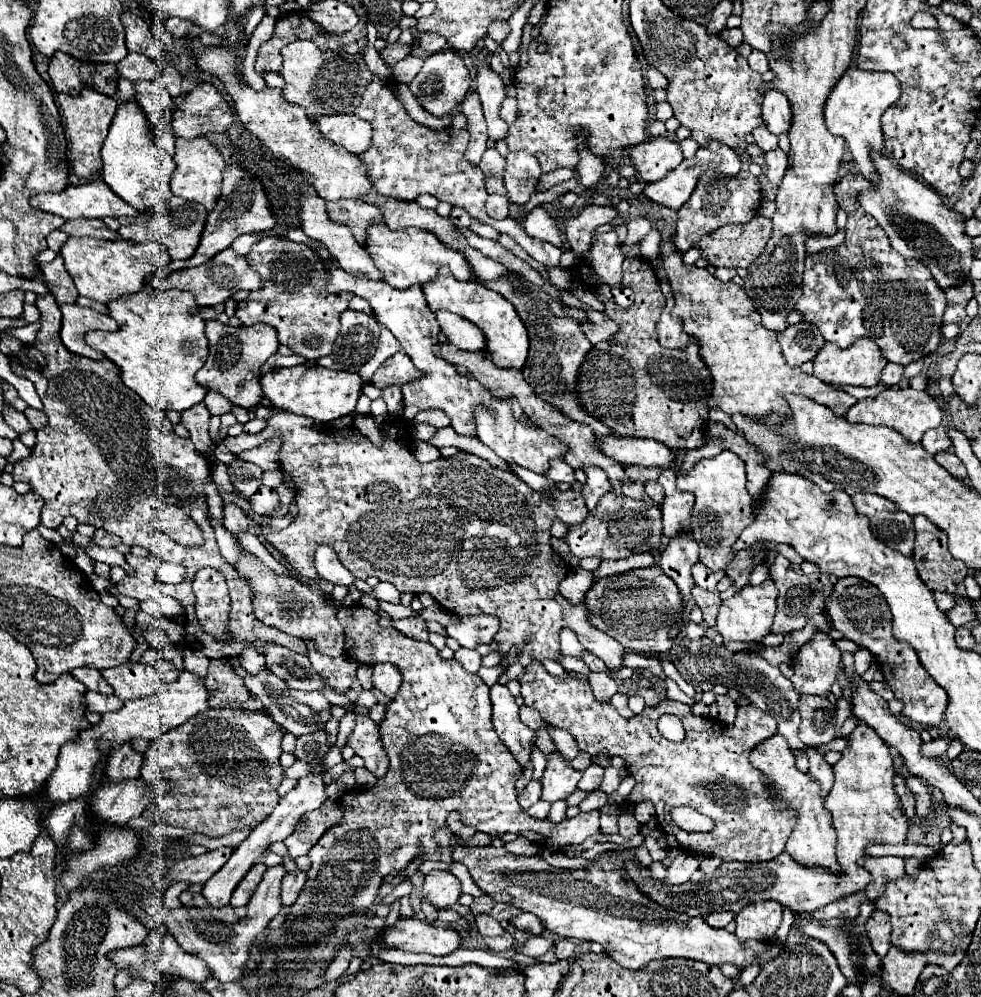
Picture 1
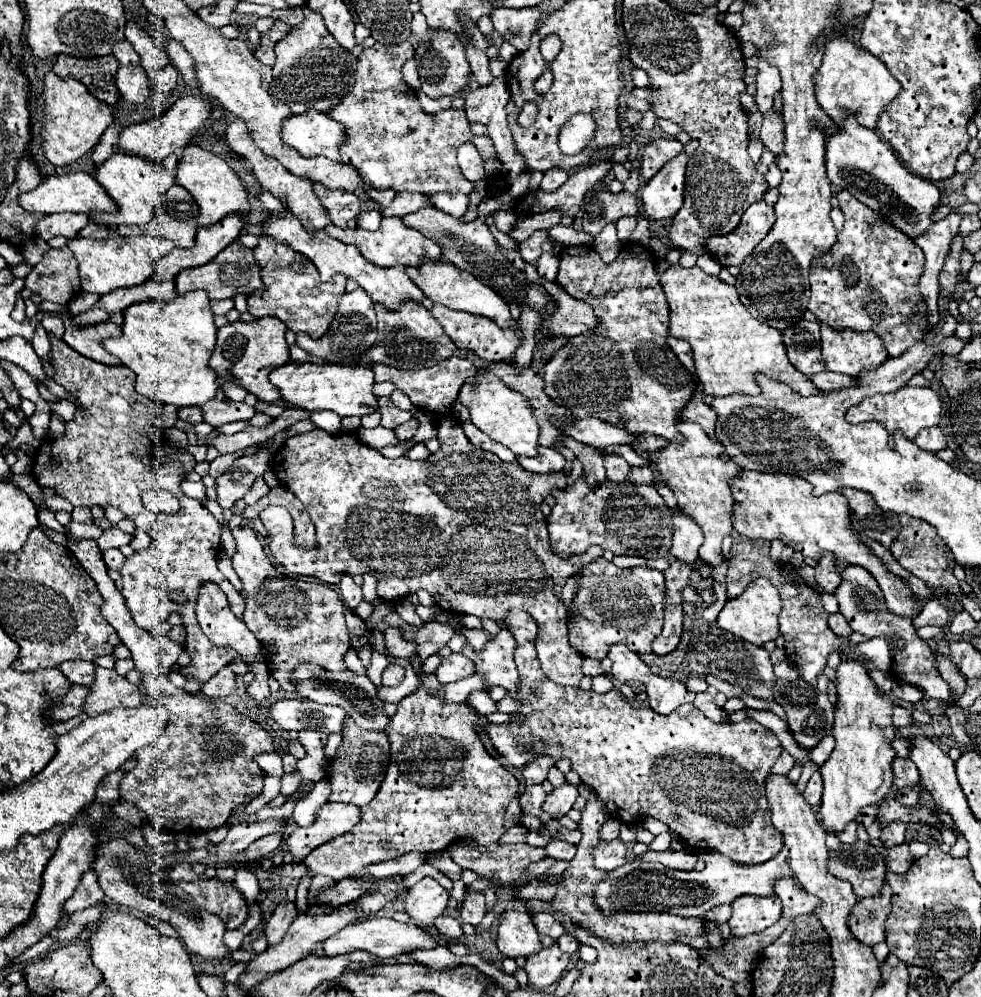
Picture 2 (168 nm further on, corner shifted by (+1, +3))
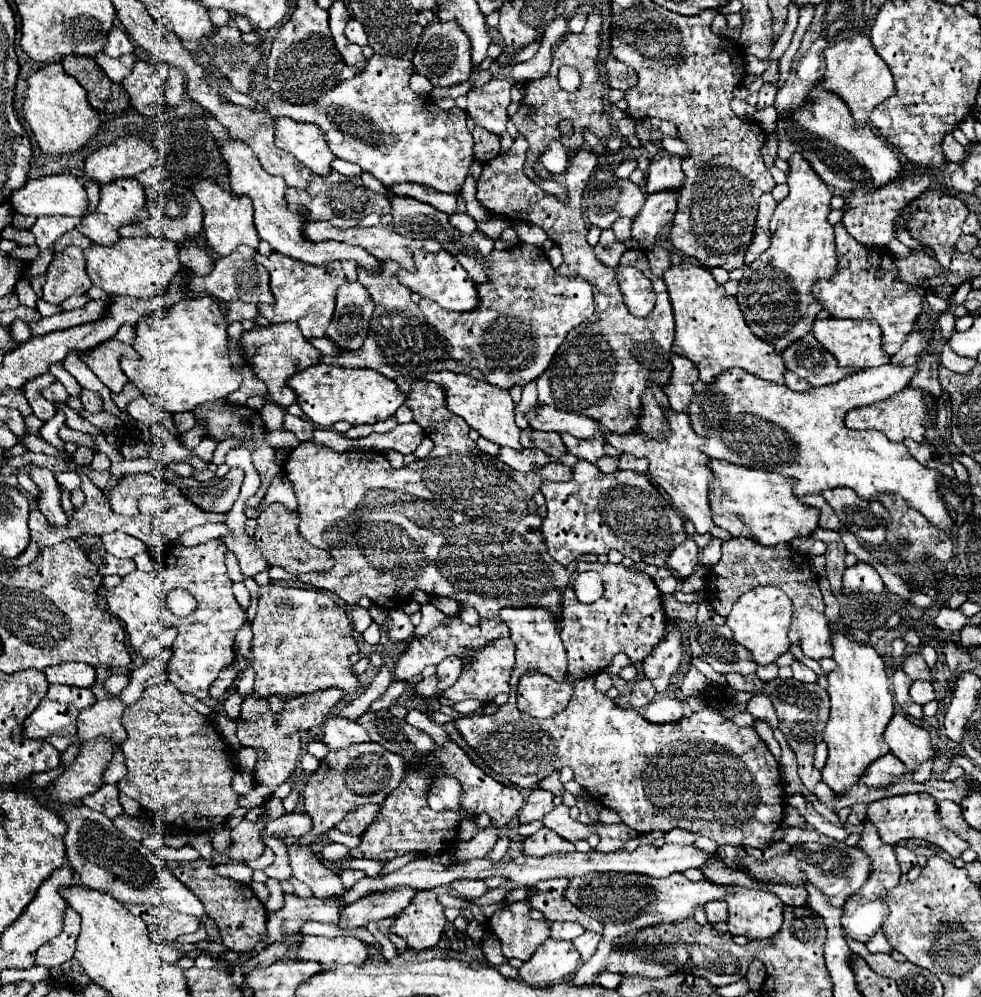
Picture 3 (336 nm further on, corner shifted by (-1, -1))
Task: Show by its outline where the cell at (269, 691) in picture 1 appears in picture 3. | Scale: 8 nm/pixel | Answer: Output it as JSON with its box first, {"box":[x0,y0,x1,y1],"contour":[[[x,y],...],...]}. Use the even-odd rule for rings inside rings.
{"box":[325,717,371,751],"contour":[[[329,717],[325,721],[325,727],[327,727],[327,747],[331,751],[345,749],[353,743],[371,741],[367,729],[355,721],[347,721],[341,717]]]}

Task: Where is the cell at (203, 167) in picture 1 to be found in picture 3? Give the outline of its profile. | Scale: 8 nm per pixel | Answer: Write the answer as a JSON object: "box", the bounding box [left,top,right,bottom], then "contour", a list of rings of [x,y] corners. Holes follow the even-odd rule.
{"box":[193,179,259,255],"contour":[[[209,179],[195,183],[193,193],[203,207],[203,235],[207,239],[207,245],[217,255],[229,255],[239,245],[249,245],[249,247],[257,249],[259,235],[257,235],[257,229],[253,225],[253,205],[251,205],[251,201],[231,197],[231,193],[223,191],[215,181],[209,181]]]}

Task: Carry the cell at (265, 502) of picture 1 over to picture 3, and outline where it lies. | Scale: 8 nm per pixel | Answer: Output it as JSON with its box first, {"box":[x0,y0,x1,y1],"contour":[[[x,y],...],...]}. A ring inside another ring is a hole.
{"box":[193,399,281,507],"contour":[[[221,399],[221,401],[197,405],[193,409],[193,415],[195,415],[197,421],[205,421],[205,435],[207,437],[213,437],[213,439],[219,439],[219,441],[225,441],[225,439],[233,437],[233,439],[237,439],[241,443],[241,447],[245,447],[245,449],[251,451],[251,461],[253,461],[253,465],[255,465],[255,469],[257,469],[257,473],[261,477],[261,487],[259,487],[259,491],[253,497],[249,497],[245,501],[245,505],[247,507],[257,507],[259,501],[263,499],[263,495],[267,493],[267,487],[271,485],[271,479],[281,473],[281,467],[273,461],[275,447],[269,441],[265,441],[265,437],[263,437],[267,429],[263,425],[261,413],[249,409],[247,405],[233,405],[227,399]]]}

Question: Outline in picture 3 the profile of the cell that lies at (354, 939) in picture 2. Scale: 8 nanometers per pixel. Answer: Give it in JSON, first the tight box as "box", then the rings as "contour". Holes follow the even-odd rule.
{"box":[297,935,369,969],"contour":[[[303,935],[299,943],[297,957],[299,961],[315,961],[325,969],[333,969],[337,965],[363,965],[369,955],[365,943],[355,937],[311,937]]]}

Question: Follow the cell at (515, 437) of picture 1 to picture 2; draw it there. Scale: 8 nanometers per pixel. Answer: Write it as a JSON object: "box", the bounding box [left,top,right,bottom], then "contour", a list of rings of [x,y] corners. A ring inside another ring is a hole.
{"box":[459,373,539,457],"contour":[[[479,373],[475,387],[471,387],[471,385],[461,387],[459,399],[463,405],[469,407],[473,425],[477,425],[493,441],[509,447],[515,455],[537,457],[539,425],[537,425],[535,409],[531,407],[529,399],[523,397],[523,393],[509,389],[499,377],[489,377],[489,375]]]}

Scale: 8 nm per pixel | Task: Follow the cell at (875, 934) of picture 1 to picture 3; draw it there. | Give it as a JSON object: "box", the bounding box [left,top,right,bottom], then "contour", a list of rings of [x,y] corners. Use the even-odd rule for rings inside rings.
{"box":[841,821,901,943],"contour":[[[865,821],[865,829],[861,833],[861,841],[857,843],[857,847],[863,849],[863,853],[871,859],[871,873],[869,873],[869,879],[865,881],[865,885],[845,901],[841,923],[843,923],[843,929],[845,929],[845,933],[849,937],[853,937],[853,939],[857,939],[861,943],[867,943],[881,929],[883,921],[887,919],[885,895],[895,887],[895,883],[899,883],[901,871],[899,871],[897,853],[893,849],[893,845],[887,845],[887,843],[881,841],[879,831],[875,829],[873,823]]]}

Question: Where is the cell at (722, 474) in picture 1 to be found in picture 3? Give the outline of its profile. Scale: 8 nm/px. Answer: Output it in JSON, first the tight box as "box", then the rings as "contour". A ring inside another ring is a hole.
{"box":[605,409,713,533],"contour":[[[669,409],[669,411],[665,411],[665,417],[667,417],[667,425],[671,429],[669,437],[665,437],[665,439],[647,437],[637,425],[633,431],[623,433],[623,435],[605,433],[605,441],[623,453],[631,453],[635,457],[649,459],[651,477],[657,481],[659,487],[663,487],[669,493],[669,497],[673,499],[679,513],[685,519],[693,521],[693,525],[697,527],[697,533],[709,533],[709,529],[713,527],[711,511],[709,511],[711,509],[709,507],[709,487],[713,481],[713,473],[707,469],[709,457],[699,451],[699,445],[703,445],[703,437],[695,435],[695,431],[689,425],[689,417],[685,413],[677,413],[677,411]]]}

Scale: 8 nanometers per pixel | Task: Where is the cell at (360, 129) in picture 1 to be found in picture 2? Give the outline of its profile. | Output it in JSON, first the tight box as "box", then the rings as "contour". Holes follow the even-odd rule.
{"box":[283,109,345,161],"contour":[[[317,109],[289,117],[283,127],[283,141],[295,147],[303,157],[323,155],[331,161],[337,161],[345,139],[345,127]]]}

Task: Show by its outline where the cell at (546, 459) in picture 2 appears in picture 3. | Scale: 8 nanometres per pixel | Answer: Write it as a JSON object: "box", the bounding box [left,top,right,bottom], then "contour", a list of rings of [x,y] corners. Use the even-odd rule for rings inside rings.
{"box":[497,447,551,471],"contour":[[[501,447],[499,449],[499,455],[497,455],[499,461],[507,463],[509,467],[517,469],[517,471],[531,471],[531,469],[537,469],[539,465],[547,465],[551,461],[549,455],[545,455],[541,449],[523,449],[523,451],[515,451],[515,449],[507,449],[507,447]]]}

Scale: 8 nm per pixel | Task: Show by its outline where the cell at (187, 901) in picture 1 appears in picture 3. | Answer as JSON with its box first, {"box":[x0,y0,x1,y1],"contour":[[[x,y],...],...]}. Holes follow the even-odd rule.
{"box":[167,857,267,953],"contour":[[[199,857],[197,861],[187,861],[187,863],[171,861],[171,863],[167,863],[167,867],[171,869],[171,873],[185,887],[189,887],[195,893],[195,897],[197,897],[197,885],[203,885],[199,889],[199,901],[205,905],[205,913],[219,925],[221,937],[223,937],[223,945],[225,945],[227,951],[247,953],[259,941],[263,941],[263,937],[267,933],[267,929],[265,929],[267,911],[265,911],[265,905],[261,905],[261,901],[253,895],[253,891],[251,891],[249,885],[233,881],[229,877],[217,875],[215,873],[215,865],[211,865],[203,857]]]}

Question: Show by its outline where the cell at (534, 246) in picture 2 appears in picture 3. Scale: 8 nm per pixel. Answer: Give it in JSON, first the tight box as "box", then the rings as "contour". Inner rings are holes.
{"box":[419,243,595,389],"contour":[[[517,243],[503,251],[493,251],[485,265],[485,293],[479,291],[479,303],[475,309],[457,313],[439,307],[431,299],[421,299],[419,307],[425,313],[427,321],[449,341],[449,345],[453,347],[451,357],[457,363],[469,369],[479,369],[483,373],[483,379],[499,389],[511,389],[515,385],[525,387],[549,367],[555,351],[559,349],[567,333],[595,313],[593,289],[581,275],[557,275],[543,249],[527,243]]]}

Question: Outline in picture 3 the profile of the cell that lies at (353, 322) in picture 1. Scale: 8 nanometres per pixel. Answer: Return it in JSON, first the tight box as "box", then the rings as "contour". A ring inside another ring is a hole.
{"box":[327,281,373,349],"contour":[[[345,281],[337,291],[337,307],[327,327],[327,337],[343,349],[359,349],[367,337],[373,299],[359,281]]]}

